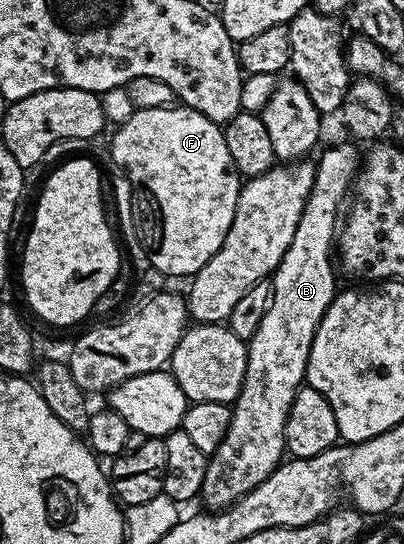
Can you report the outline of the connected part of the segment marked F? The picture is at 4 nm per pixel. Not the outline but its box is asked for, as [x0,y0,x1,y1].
[112,104,242,279]

